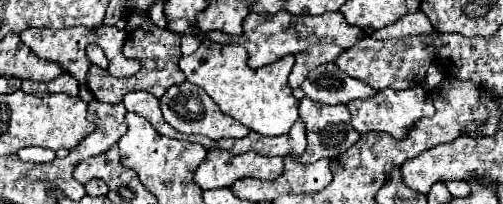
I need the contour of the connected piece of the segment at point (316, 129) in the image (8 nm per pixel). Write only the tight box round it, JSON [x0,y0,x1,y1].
[300,96,360,164]

